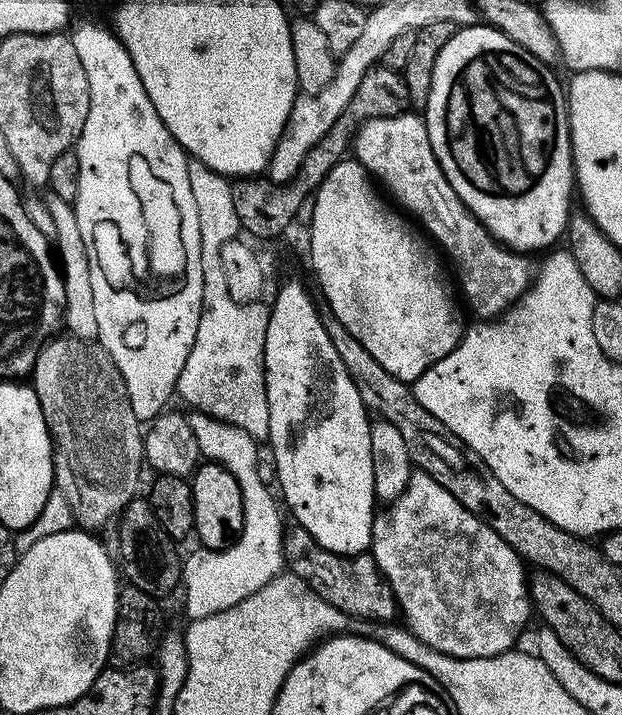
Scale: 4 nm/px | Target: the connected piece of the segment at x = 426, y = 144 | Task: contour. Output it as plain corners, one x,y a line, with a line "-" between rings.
409,110
400,116
364,121
356,129
354,156
369,174
392,191
391,199
405,213
415,217
419,227
442,252
444,247
443,255
446,260
448,255
476,318
499,317
532,287
534,264
532,268
528,261
531,259
525,253
498,243
486,226
482,226
480,219
464,205
462,198
454,194
454,186
450,186
434,154
434,146
430,146
430,134
423,115

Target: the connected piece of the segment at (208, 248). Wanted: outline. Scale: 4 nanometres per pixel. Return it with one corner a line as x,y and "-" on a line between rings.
189,159
188,173
190,174
190,190
194,193
194,207
198,210
198,230
202,234
202,282
204,285
202,286
202,310
200,311
200,321
198,322
198,334
194,334
194,346
190,346
190,354
186,358
186,366
182,366
182,374
178,374
175,395
177,397
181,396
189,404
193,413
200,412
202,415
220,420
222,423
232,424
255,438
264,438
267,437
268,427
270,426
270,406
266,402
266,386
264,385
264,347
266,346
266,326
268,325
270,308
264,302
240,304
234,298
230,298
230,290
226,290
224,276
220,273
220,251
222,246
227,240
237,239
242,232
238,214
234,214
233,181
227,176
222,176
214,170
210,170
210,166
206,166
194,159

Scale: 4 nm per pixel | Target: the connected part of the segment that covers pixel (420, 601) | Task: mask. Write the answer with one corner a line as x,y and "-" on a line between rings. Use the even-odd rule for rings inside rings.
413,471
406,490
402,490
402,494
398,499
391,501
389,508
392,508
389,512
382,513
383,511
381,511
372,521
370,555
376,559
382,574
387,578
392,593
396,596
396,607
399,615
402,620
404,616
405,621
403,620
403,623
408,631
413,632
426,646
438,650
442,655
462,658
463,660
497,656
509,651
515,645
512,643
519,638
520,631
523,630
524,623
528,620
528,615
531,617
534,612
534,605
530,595
530,580
527,575
524,577
526,564
525,561
520,559
520,555
503,538
498,534
494,534
494,530
490,530
490,526
486,526
486,522
482,522
477,516
470,514
470,510
466,510
466,506
462,506
462,502
458,502
458,498
454,498
454,494
450,494
450,490
446,490
438,482
434,482
434,478
430,478
430,474
425,472

